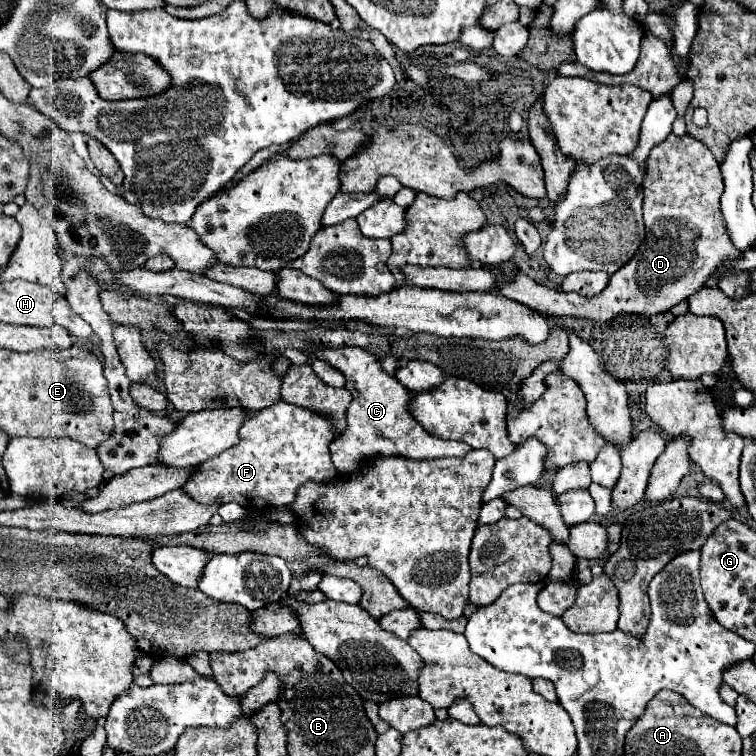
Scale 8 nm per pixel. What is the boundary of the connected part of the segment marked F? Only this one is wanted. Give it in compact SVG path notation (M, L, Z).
M279 401L251 415L241 427L239 445L201 463L183 489L201 503L211 503L215 499L221 503L235 501L249 511L283 507L295 499L297 487L305 481L325 481L337 473L331 463L329 445L339 435L333 423L321 413Z

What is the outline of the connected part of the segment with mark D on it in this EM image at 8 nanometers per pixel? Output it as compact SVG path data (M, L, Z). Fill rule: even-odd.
M671 133L663 143L653 147L647 157L647 175L643 181L645 241L637 249L635 257L611 275L603 293L595 297L581 297L575 293L555 291L535 283L523 271L517 271L515 279L503 279L495 291L497 295L523 303L541 315L573 315L593 321L611 321L621 313L665 313L673 305L697 293L713 273L723 269L725 261L743 257L743 251L733 245L723 221L719 205L723 189L721 167L709 147L691 135L679 137Z

